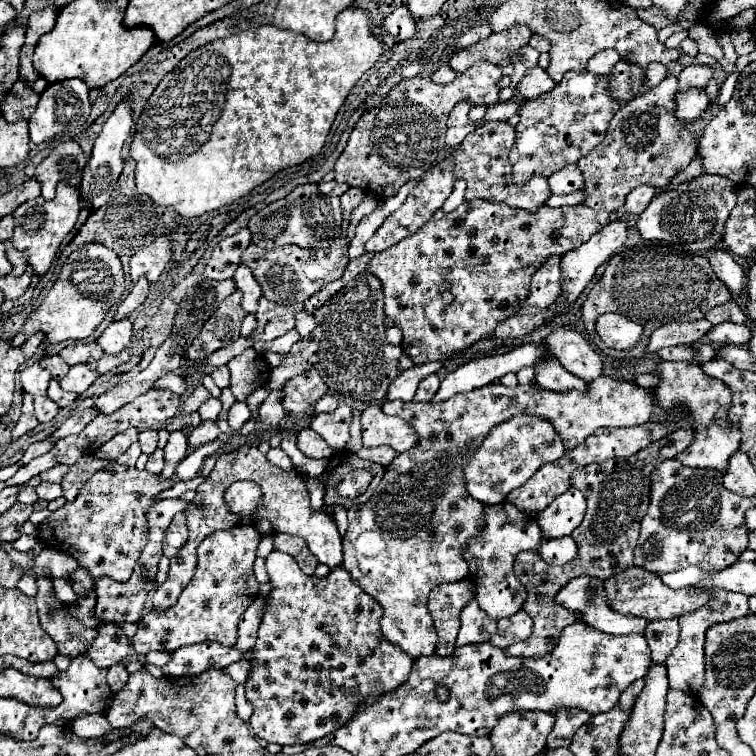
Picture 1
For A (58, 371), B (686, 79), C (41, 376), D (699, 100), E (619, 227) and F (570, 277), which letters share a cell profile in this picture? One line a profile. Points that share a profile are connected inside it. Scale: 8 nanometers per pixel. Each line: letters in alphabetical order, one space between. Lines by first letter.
A
B
C
D
E F

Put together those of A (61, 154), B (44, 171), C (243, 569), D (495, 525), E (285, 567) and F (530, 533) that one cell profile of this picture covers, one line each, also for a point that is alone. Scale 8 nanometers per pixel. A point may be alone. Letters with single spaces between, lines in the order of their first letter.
A B
C
D F
E

